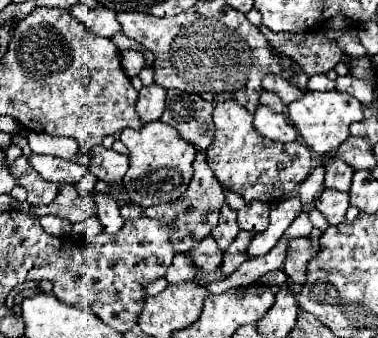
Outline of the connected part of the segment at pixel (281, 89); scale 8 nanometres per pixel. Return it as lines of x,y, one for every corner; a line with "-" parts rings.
266,75
264,81
262,81
262,87
276,93
284,101
284,105
290,105
292,101
296,101
296,99
300,99
304,95
296,85
288,83
286,79
282,79
278,75

